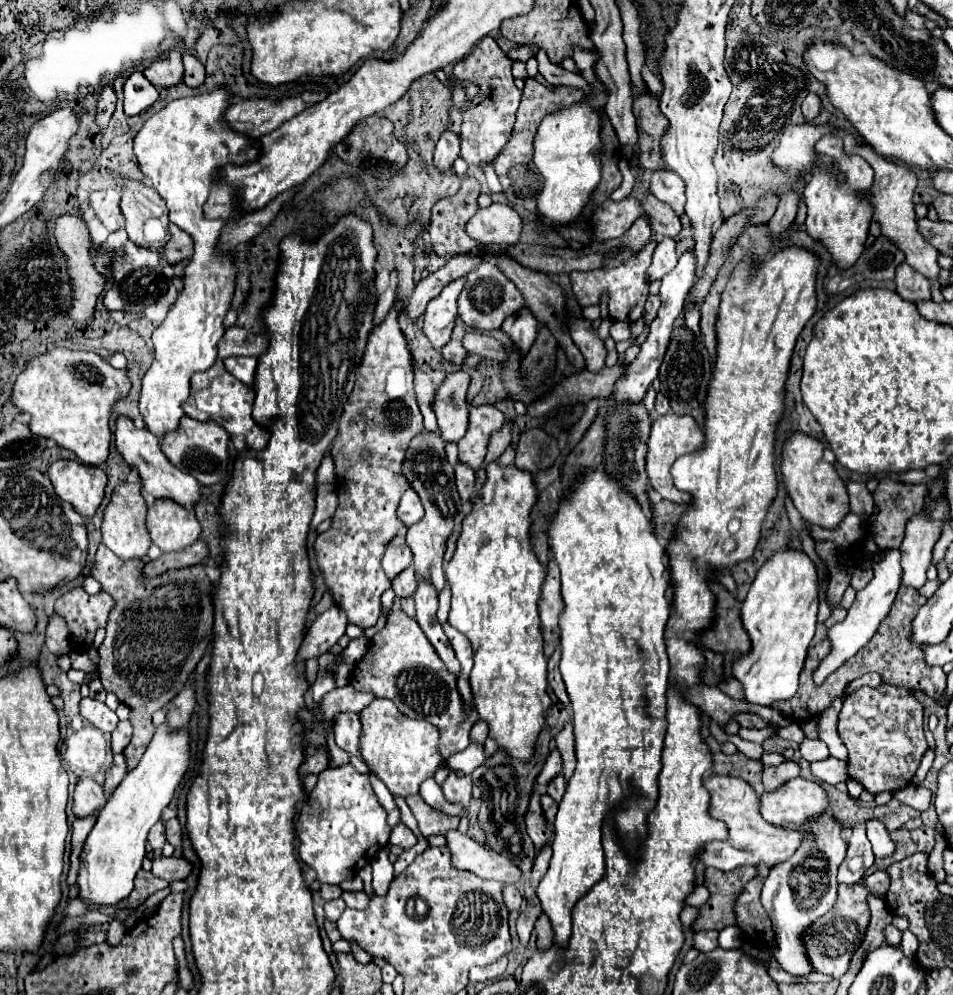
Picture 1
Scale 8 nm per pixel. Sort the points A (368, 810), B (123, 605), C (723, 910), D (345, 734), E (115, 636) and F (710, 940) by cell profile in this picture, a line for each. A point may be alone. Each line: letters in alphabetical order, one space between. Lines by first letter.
A
B E
C
D
F

